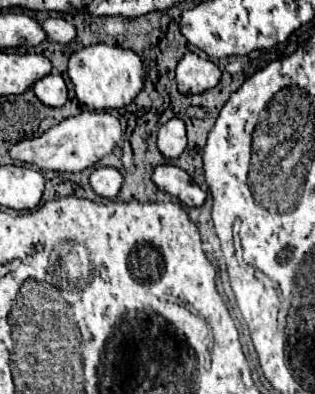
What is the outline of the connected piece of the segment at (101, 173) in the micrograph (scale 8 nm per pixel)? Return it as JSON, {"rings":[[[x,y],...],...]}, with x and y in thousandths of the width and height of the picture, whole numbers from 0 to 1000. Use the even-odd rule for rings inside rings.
{"rings":[[[314,424],[289,439],[289,475],[321,500],[365,500],[378,490],[378,475],[390,464],[390,444],[365,424]]]}

